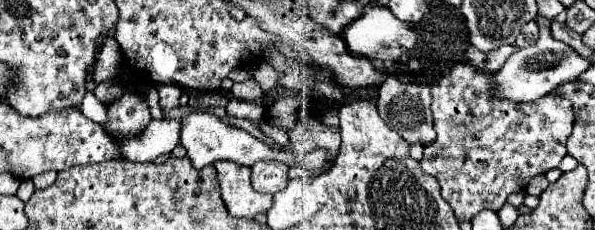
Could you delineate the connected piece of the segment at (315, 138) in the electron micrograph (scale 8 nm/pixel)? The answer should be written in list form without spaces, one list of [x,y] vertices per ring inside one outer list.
[[[306,118],[304,122],[296,124],[288,136],[294,146],[292,152],[312,152],[316,148],[326,148],[330,152],[330,160],[334,160],[340,148],[340,130],[328,128],[316,118]]]

